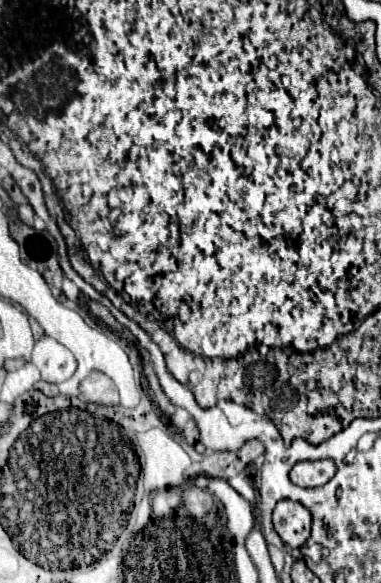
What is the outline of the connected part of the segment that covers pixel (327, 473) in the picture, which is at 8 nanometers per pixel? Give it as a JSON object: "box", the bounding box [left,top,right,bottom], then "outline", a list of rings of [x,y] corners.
{"box":[290,460,336,488],"outline":[[[332,460],[298,462],[290,472],[290,480],[302,488],[316,488],[330,482],[334,474],[336,474],[336,464]]]}

